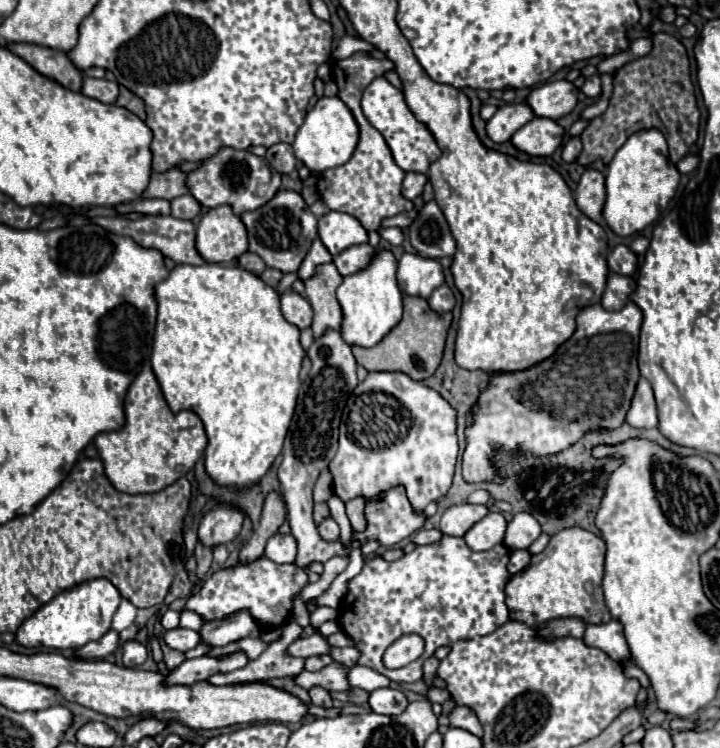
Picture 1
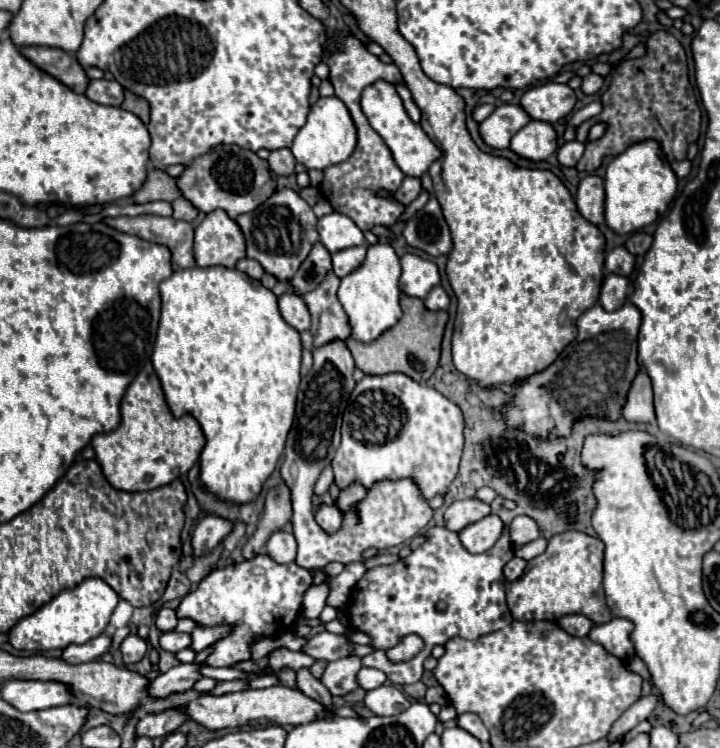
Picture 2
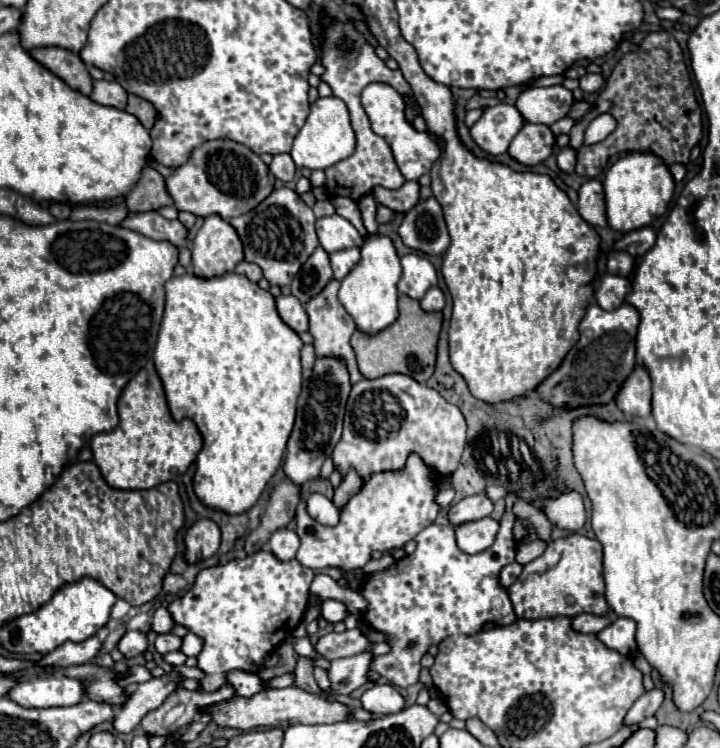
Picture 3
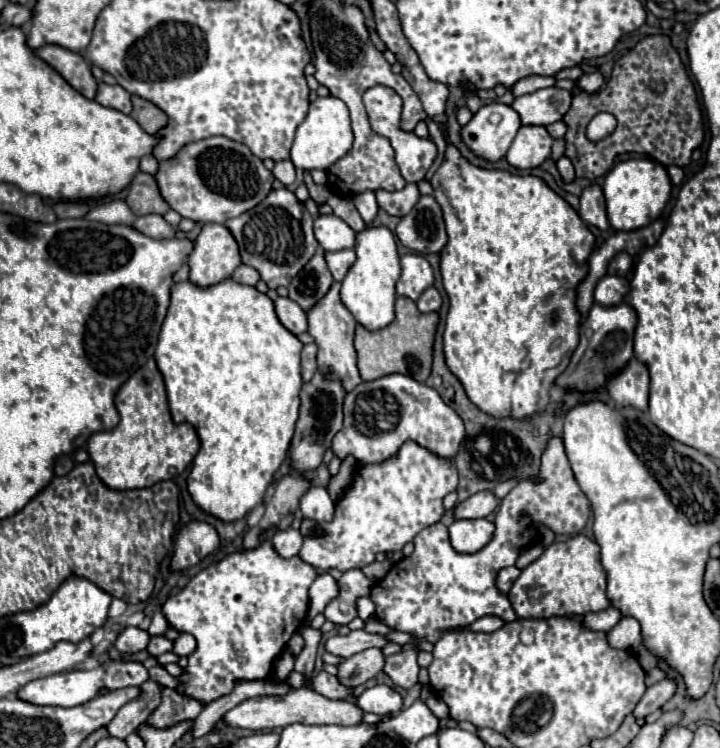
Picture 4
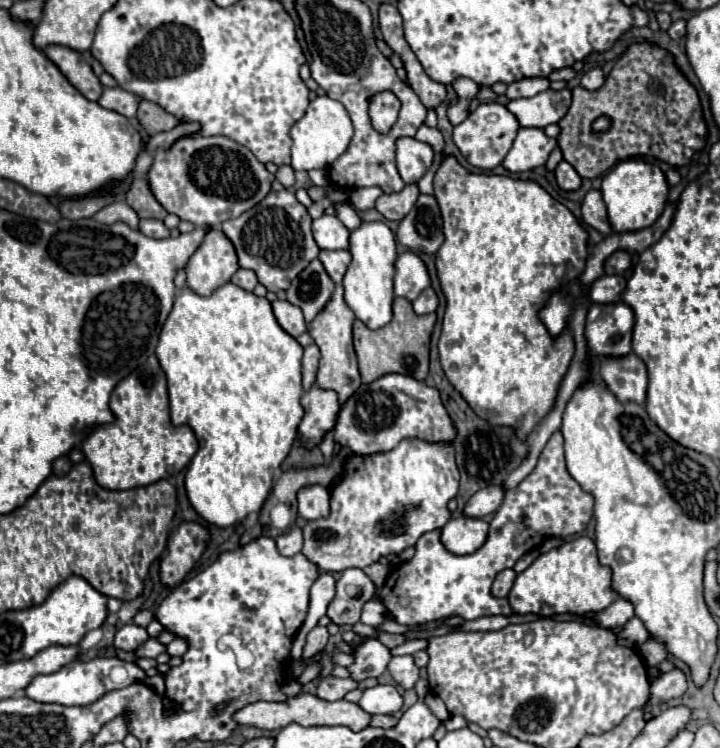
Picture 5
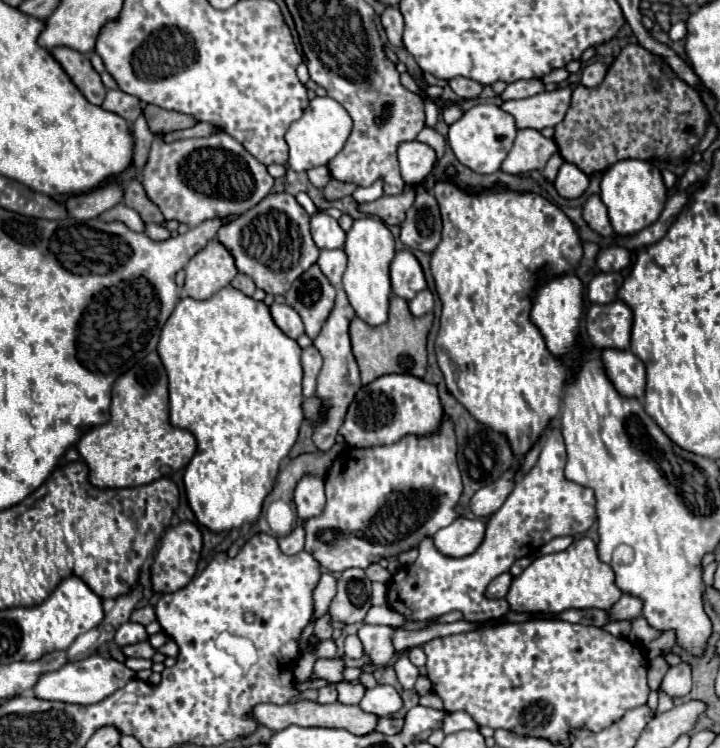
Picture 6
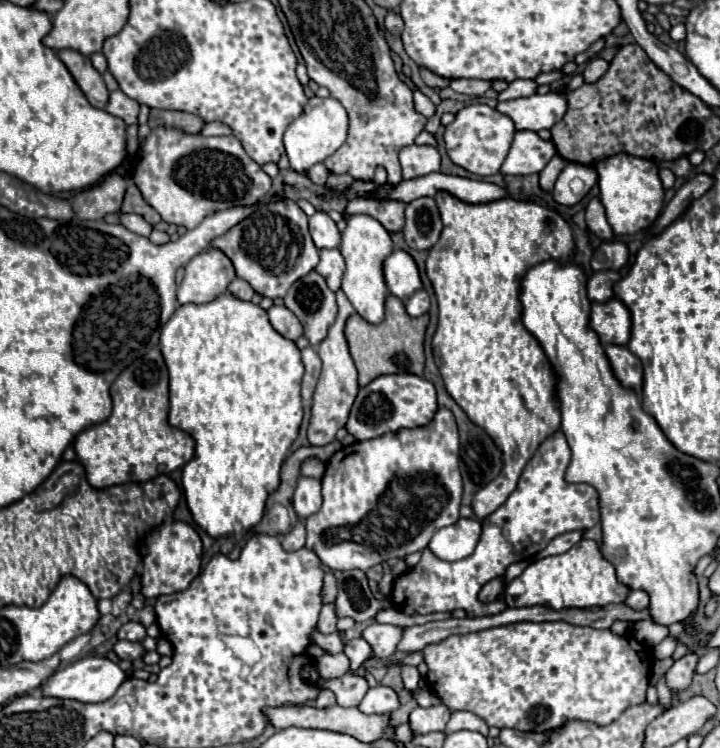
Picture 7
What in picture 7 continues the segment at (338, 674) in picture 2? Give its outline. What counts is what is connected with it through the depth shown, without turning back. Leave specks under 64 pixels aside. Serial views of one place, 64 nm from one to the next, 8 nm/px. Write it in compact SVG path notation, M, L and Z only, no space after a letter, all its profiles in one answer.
M370 624L362 632L362 638L372 646L372 654L384 660L394 654L400 636L402 636L402 628L390 624Z

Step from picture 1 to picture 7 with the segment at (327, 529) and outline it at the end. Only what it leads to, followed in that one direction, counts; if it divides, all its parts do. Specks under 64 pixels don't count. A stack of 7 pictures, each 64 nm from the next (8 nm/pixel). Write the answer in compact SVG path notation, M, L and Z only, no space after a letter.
M300 476L298 486L294 490L292 498L294 510L300 518L308 518L310 514L318 512L318 506L322 506L322 486L318 478L306 478Z

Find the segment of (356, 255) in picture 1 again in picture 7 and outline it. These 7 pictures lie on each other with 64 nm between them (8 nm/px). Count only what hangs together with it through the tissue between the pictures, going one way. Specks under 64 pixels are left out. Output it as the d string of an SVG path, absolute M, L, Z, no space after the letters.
M338 248L334 250L320 250L320 262L316 266L316 272L322 274L330 286L330 290L338 290L340 288L340 280L344 274L344 262L342 262L342 254Z

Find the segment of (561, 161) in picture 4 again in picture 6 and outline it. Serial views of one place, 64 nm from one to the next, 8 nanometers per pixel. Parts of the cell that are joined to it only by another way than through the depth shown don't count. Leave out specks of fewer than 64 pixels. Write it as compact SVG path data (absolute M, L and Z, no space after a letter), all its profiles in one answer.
M564 162L558 170L554 186L558 194L564 198L578 198L588 188L588 176L582 170L578 170L574 164Z

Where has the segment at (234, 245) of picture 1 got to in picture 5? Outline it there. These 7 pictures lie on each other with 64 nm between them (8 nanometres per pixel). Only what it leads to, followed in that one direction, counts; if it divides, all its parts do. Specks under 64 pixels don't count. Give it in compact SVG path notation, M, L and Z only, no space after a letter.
M210 228L198 250L188 260L188 286L196 294L212 294L218 286L230 282L238 268L234 244L226 238L226 234L222 234L222 230Z

